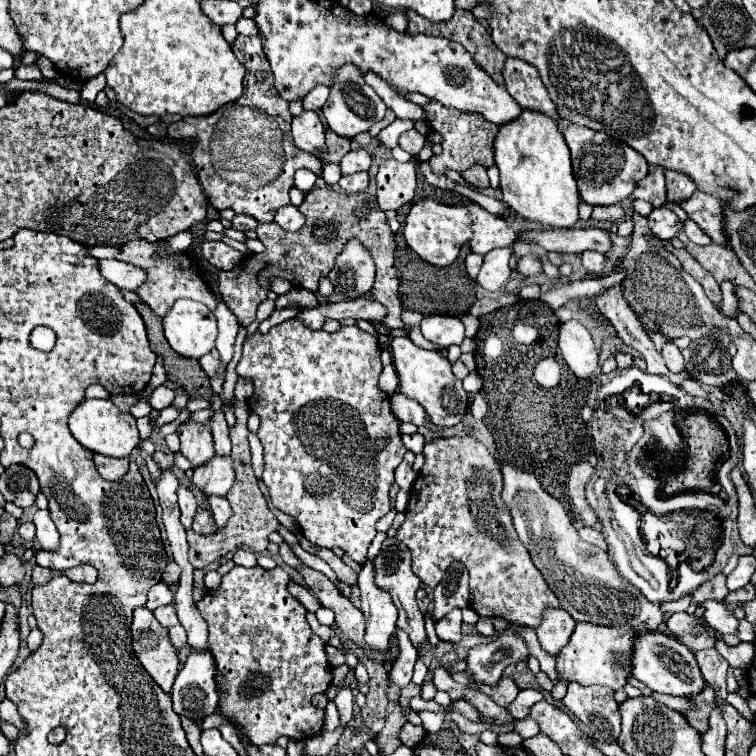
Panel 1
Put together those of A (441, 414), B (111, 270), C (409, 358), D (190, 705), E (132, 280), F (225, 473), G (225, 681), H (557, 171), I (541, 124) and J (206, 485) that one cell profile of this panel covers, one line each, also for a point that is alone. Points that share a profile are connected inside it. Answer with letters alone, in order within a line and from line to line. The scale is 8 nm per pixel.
A C
B E
D
F J
G
H I

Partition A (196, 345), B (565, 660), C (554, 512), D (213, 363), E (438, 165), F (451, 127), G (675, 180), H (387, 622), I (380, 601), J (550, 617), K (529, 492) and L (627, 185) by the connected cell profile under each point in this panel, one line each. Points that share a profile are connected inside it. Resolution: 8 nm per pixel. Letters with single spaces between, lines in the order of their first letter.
A
B
C K
D
E F
G
H I
J
L

